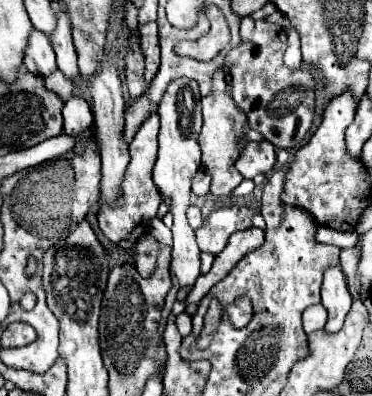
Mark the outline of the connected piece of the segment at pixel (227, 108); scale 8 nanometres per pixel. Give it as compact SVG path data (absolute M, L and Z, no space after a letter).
M219 69L213 77L213 91L201 99L203 107L203 129L199 133L199 147L201 147L201 165L213 175L211 183L211 193L213 195L231 195L231 191L243 181L243 177L235 171L233 163L243 149L243 131L247 127L247 117L235 107L235 101L229 95L231 91L227 89L225 83L225 73Z

